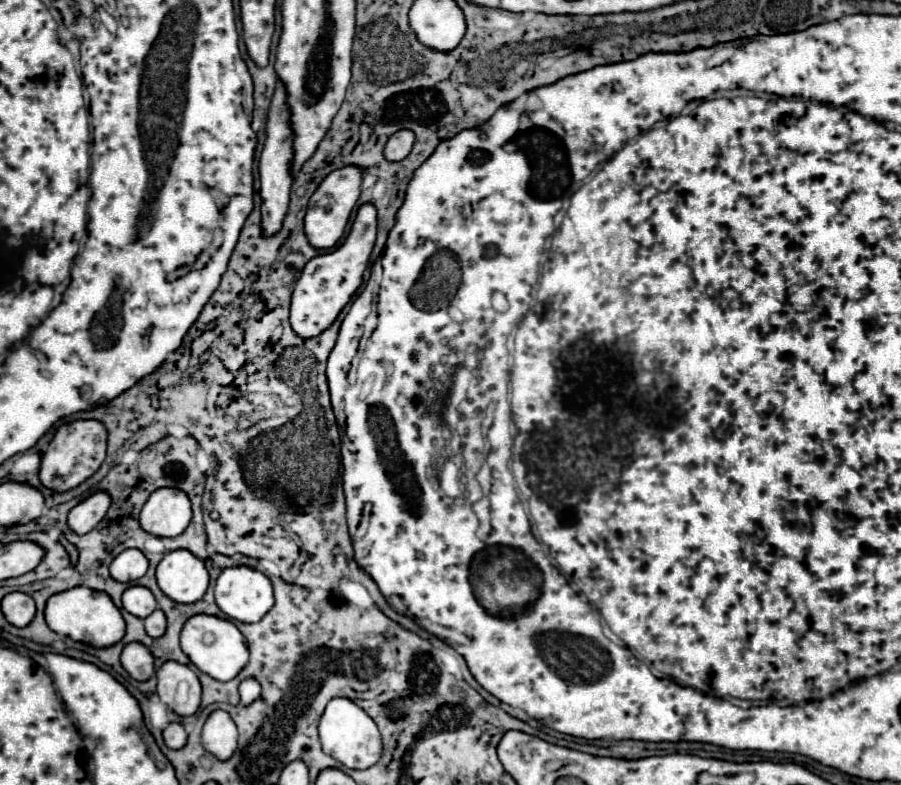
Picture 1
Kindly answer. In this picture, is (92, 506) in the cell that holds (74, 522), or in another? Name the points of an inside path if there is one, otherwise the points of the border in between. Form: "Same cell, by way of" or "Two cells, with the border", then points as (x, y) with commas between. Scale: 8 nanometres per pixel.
Same cell, by way of (84, 515)

